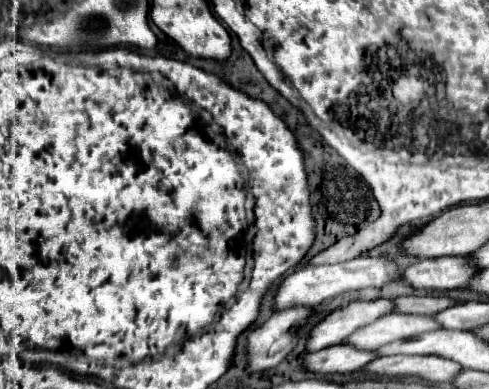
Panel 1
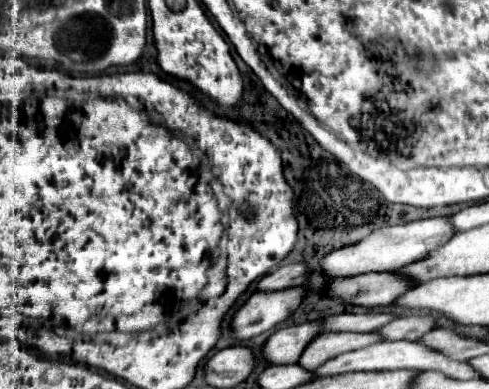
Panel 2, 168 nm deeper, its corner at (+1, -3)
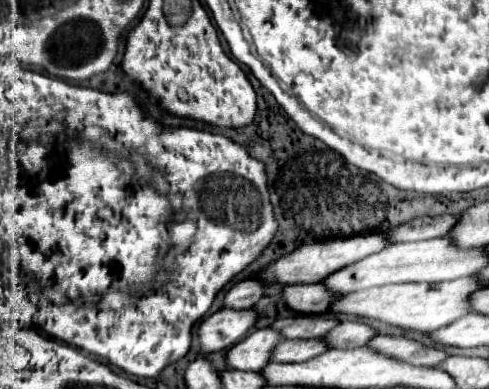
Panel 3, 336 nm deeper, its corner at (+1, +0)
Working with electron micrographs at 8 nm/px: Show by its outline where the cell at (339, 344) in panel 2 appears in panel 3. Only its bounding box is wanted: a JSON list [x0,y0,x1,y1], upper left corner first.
[269,338,327,362]

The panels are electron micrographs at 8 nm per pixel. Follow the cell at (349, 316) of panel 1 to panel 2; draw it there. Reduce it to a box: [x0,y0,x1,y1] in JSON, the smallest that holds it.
[263,321,323,365]

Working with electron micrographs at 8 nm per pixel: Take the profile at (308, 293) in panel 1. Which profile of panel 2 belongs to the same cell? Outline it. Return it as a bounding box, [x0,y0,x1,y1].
[233,285,307,341]

